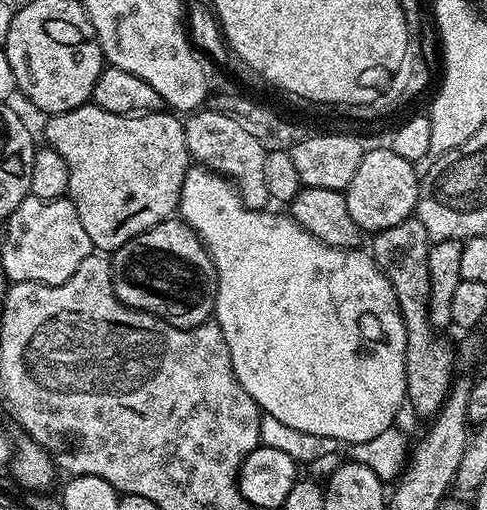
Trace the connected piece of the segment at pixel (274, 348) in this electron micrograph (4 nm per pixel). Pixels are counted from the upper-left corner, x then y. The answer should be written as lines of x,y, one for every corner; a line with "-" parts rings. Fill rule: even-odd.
192,165
185,176
185,182
181,184
181,196
179,197
178,217
191,225
197,232
199,239
205,244
209,256
215,265
217,272
217,300
213,321
219,325
225,336
225,344
229,344
229,356
233,360
233,372
253,396
253,400
259,405
263,414
273,416
273,420
281,420
281,424
289,424
289,428
298,428
301,432
309,432
312,436
329,436
341,444
354,444
356,442
373,440
385,429
396,425
395,417
399,409
404,408
407,399
405,368
405,352
407,351
407,337
405,336
405,324
401,320
401,308
397,304
397,296
393,292
393,284
389,284
387,277
381,272
381,268
375,263
370,253
362,249
338,250
327,246
317,236
305,232
301,224
297,224
294,218
283,214
271,214
270,209
249,210
243,204
243,198
234,182
208,170
205,166

